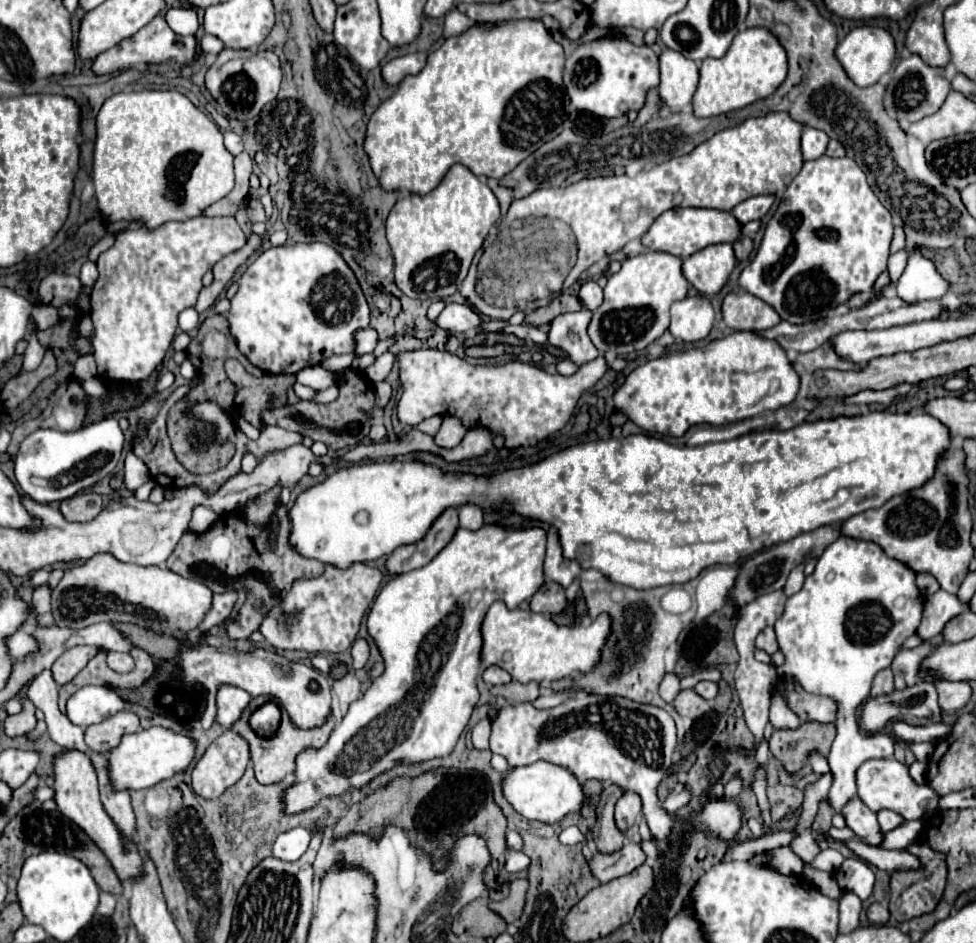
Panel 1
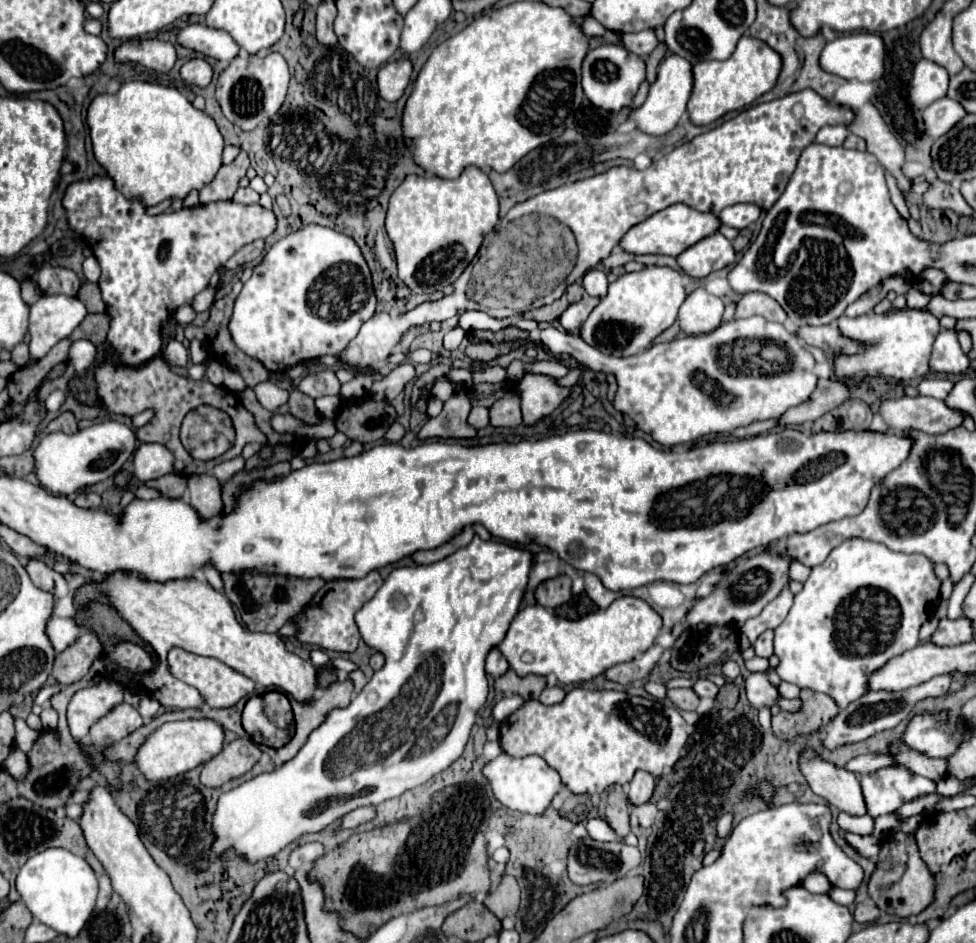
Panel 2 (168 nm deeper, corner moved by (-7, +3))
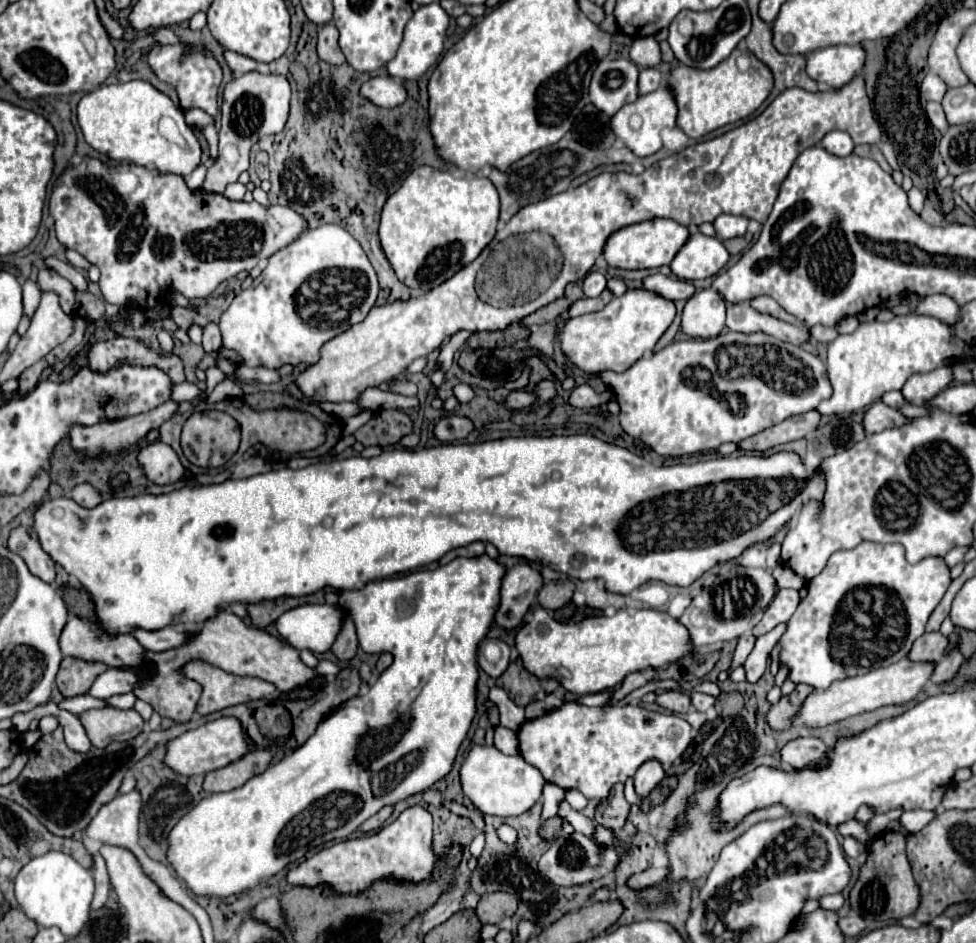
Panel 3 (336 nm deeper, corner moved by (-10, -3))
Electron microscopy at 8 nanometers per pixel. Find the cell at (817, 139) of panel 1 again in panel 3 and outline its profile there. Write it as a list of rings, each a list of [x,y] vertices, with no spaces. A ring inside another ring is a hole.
[[[833,130],[833,132],[825,134],[825,138],[821,140],[821,146],[835,156],[849,156],[855,148],[851,136],[847,132],[841,132],[841,130]]]

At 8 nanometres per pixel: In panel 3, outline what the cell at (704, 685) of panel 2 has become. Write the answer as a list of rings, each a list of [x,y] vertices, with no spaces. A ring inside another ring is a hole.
[[[693,692],[691,694],[691,704],[695,710],[699,712],[705,712],[709,706],[715,704],[715,698],[713,696],[707,696],[707,694],[699,694],[699,692]]]

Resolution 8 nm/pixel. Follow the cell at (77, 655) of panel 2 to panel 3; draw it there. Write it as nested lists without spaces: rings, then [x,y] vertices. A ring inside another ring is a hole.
[[[63,658],[57,674],[57,688],[65,698],[87,694],[95,678],[105,670],[107,666],[103,666],[101,662],[83,662],[79,658]]]

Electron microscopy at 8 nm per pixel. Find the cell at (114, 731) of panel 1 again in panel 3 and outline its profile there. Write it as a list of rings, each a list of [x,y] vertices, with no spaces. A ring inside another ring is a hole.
[[[119,708],[87,710],[79,714],[79,720],[95,748],[109,746],[109,742],[121,734],[133,738],[143,730],[143,718],[135,710]]]

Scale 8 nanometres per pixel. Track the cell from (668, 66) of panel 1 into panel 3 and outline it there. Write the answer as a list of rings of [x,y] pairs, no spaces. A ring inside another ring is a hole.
[[[661,84],[655,92],[639,96],[633,104],[623,106],[613,118],[611,118],[611,130],[613,134],[623,140],[623,144],[639,158],[655,154],[663,144],[661,144],[661,130],[665,128],[675,128],[675,118],[677,118],[677,106],[671,90],[667,90],[667,84]]]

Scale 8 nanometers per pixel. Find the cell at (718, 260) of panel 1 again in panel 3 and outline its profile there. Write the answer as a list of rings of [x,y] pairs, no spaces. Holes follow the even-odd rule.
[[[693,232],[683,248],[675,254],[669,268],[677,278],[701,280],[715,276],[727,264],[727,260],[729,252],[719,238]]]

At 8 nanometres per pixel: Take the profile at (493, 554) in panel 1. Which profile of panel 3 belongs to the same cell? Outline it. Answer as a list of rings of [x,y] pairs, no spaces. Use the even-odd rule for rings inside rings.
[[[483,554],[483,558],[455,558],[449,564],[439,566],[435,570],[419,570],[419,572],[413,572],[413,574],[407,574],[407,576],[401,576],[401,578],[385,578],[385,580],[367,582],[363,588],[357,588],[357,590],[345,590],[339,598],[339,604],[345,608],[347,616],[353,620],[353,624],[357,628],[359,646],[367,654],[381,654],[381,652],[393,654],[393,664],[389,666],[389,670],[385,670],[379,676],[379,680],[369,688],[369,692],[363,698],[353,696],[345,704],[341,704],[333,714],[329,714],[317,726],[317,730],[313,732],[313,736],[307,738],[305,744],[297,746],[283,760],[269,766],[263,774],[253,776],[241,788],[205,796],[197,806],[193,806],[185,816],[179,818],[179,822],[169,830],[169,834],[165,838],[167,840],[165,856],[167,856],[167,862],[173,868],[173,874],[185,884],[185,888],[191,890],[195,896],[215,896],[215,898],[227,898],[231,894],[239,894],[243,890],[255,888],[257,884],[275,876],[277,872],[281,872],[289,864],[295,864],[301,858],[305,858],[305,854],[309,850],[313,850],[317,846],[323,846],[325,842],[343,840],[343,838],[351,836],[367,818],[377,814],[383,806],[397,804],[399,800],[405,800],[407,796],[423,792],[423,790],[431,788],[437,780],[447,776],[449,770],[453,768],[453,760],[457,756],[457,750],[459,750],[461,742],[465,740],[465,736],[471,728],[473,716],[475,716],[477,644],[491,628],[491,614],[495,614],[495,606],[499,606],[499,586],[501,586],[503,574],[505,574],[505,568],[499,562],[491,560],[487,554]]]

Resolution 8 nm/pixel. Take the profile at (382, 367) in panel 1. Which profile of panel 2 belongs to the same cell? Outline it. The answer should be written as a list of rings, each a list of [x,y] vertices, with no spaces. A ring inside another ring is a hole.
[[[427,349],[410,350],[410,352],[406,354],[406,360],[408,360],[408,362],[427,364],[432,360],[432,353]]]

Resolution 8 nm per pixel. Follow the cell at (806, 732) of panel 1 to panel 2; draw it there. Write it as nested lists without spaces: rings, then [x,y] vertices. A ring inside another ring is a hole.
[[[802,690],[800,698],[804,702],[802,712],[790,714],[782,710],[780,714],[772,716],[772,730],[782,740],[792,740],[802,734],[818,732],[824,724],[838,716],[838,706],[828,694]]]

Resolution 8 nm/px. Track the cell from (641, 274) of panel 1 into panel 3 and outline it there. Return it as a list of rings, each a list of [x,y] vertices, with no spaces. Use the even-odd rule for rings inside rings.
[[[627,290],[621,298],[613,298],[603,310],[567,318],[559,334],[559,346],[565,358],[585,374],[601,374],[605,370],[625,372],[641,356],[649,354],[663,332],[675,318],[675,304],[649,290]]]

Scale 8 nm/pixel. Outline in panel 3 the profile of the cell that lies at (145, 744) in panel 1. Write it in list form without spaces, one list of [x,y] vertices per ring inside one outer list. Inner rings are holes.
[[[217,718],[211,720],[199,728],[187,730],[185,734],[177,736],[175,740],[171,740],[167,744],[167,756],[165,756],[165,764],[175,770],[177,774],[183,776],[195,776],[195,774],[207,774],[211,770],[223,768],[231,762],[237,762],[239,758],[243,758],[247,752],[247,742],[243,736],[243,728],[241,722],[237,718]]]

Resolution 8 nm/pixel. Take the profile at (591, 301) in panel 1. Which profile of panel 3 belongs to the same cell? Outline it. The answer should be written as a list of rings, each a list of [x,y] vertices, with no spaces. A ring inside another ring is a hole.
[[[589,272],[583,280],[583,294],[589,298],[599,296],[607,288],[607,280],[601,272]]]

